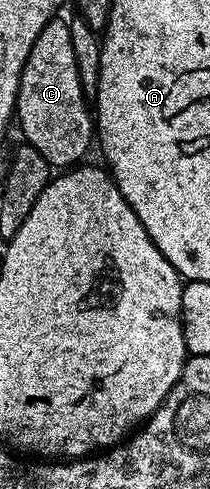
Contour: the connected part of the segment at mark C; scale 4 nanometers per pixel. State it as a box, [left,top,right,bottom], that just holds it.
[16,17,96,169]

